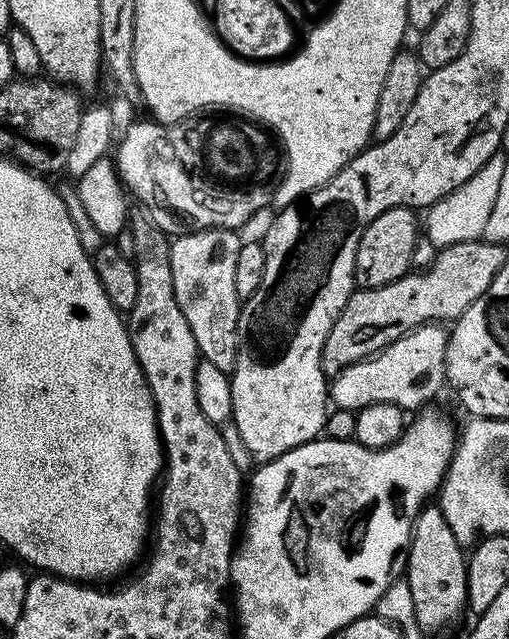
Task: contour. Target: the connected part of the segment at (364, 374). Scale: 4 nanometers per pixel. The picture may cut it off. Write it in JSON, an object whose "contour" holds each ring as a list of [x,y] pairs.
{"contour":[[[438,323],[420,328],[392,342],[373,357],[352,363],[333,374],[328,397],[342,409],[357,411],[372,403],[386,402],[411,411],[430,401],[446,383],[447,330]]]}

